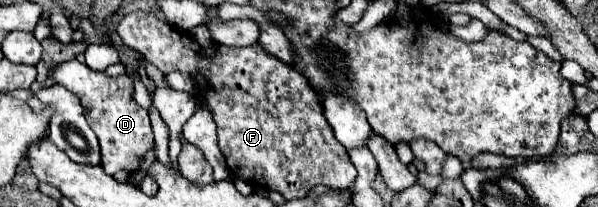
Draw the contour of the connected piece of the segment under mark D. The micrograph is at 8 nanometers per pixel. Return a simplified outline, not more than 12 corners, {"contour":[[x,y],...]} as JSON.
{"contour":[[78,60],[54,80],[88,112],[108,174],[136,172],[154,146],[128,74]]}

